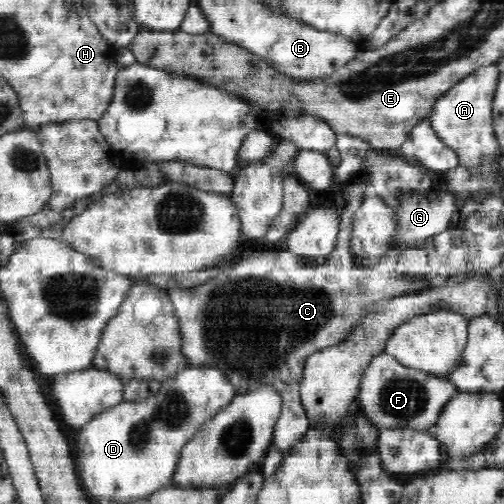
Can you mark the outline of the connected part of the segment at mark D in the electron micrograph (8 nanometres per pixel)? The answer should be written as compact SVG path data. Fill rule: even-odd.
M189 365L170 375L159 384L159 390L150 398L122 401L116 406L107 407L94 416L83 428L78 438L76 464L79 477L86 486L86 492L94 498L104 498L108 503L131 503L154 494L161 487L173 484L171 476L181 456L182 448L190 441L202 426L220 409L230 404L238 394L229 378L216 367Z

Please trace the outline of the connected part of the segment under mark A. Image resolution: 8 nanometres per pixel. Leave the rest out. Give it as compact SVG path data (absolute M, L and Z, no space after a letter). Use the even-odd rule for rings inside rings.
M496 64L472 71L438 98L428 116L438 138L456 151L459 166L482 167L486 156L495 151L493 99L498 77Z

